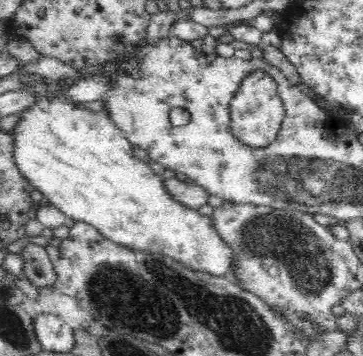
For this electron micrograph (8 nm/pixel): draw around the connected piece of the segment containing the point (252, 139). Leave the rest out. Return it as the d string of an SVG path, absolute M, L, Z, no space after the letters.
M256 70L248 76L236 96L230 102L230 115L232 115L232 134L244 144L256 148L274 144L278 131L280 131L285 111L280 97L276 93L277 85L274 79L264 71Z

